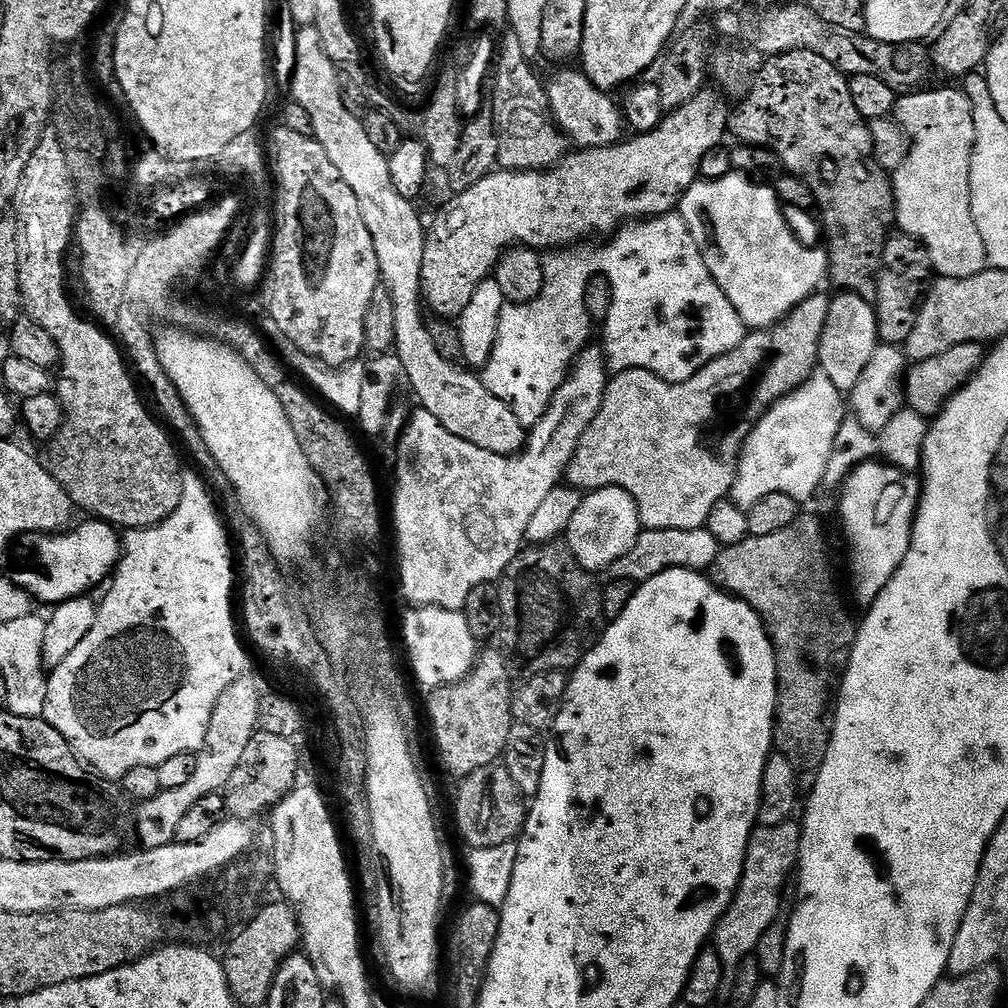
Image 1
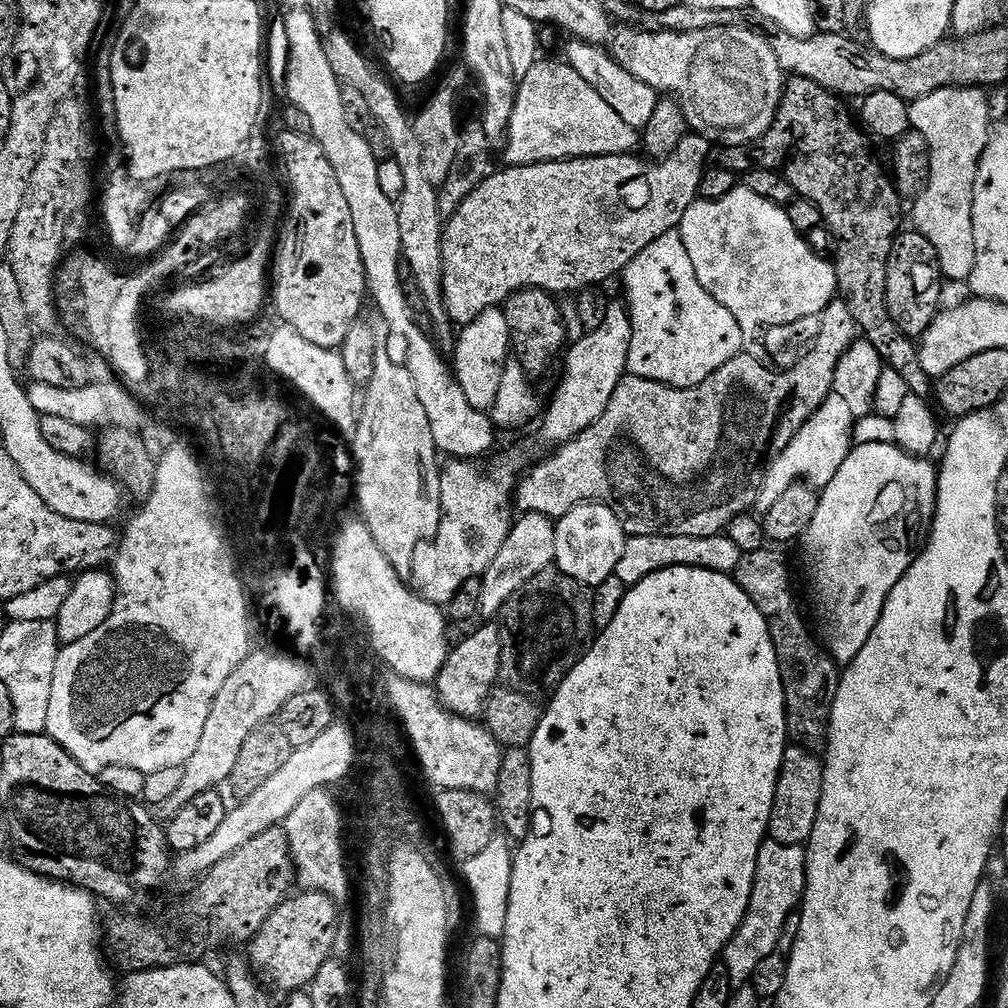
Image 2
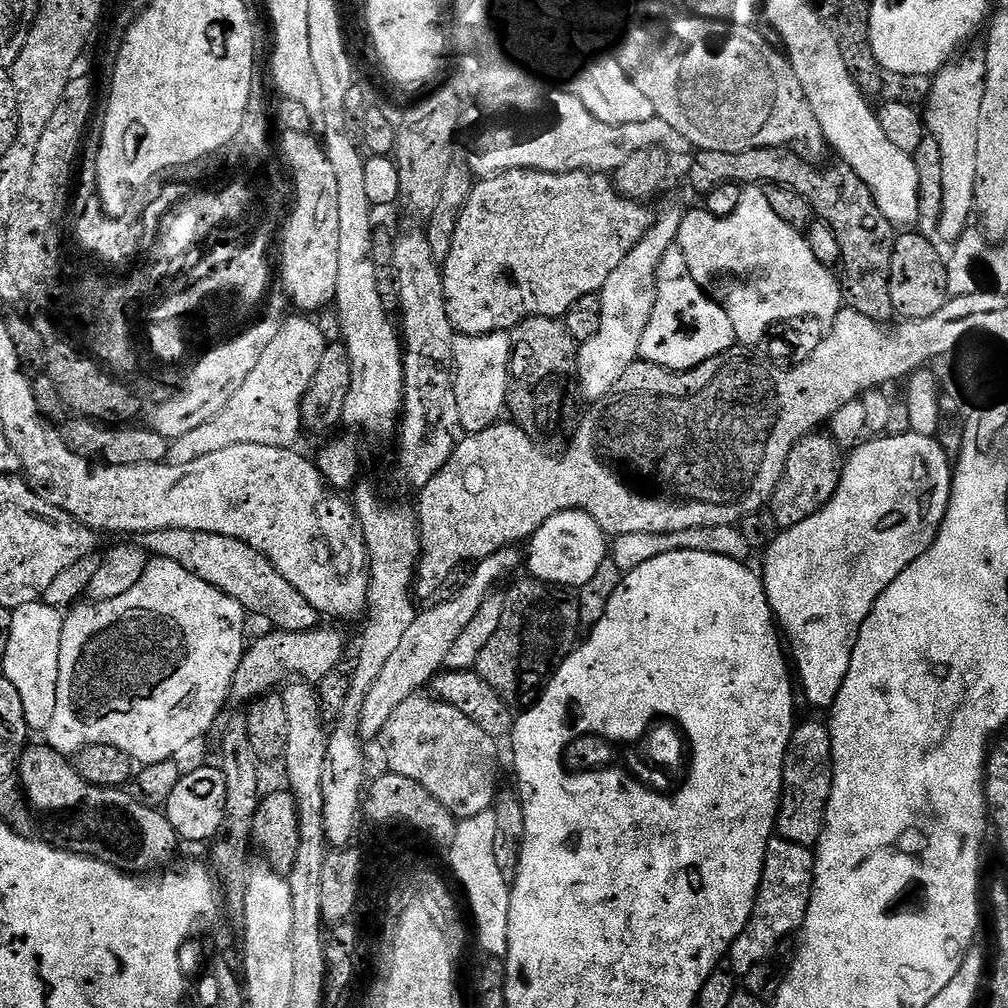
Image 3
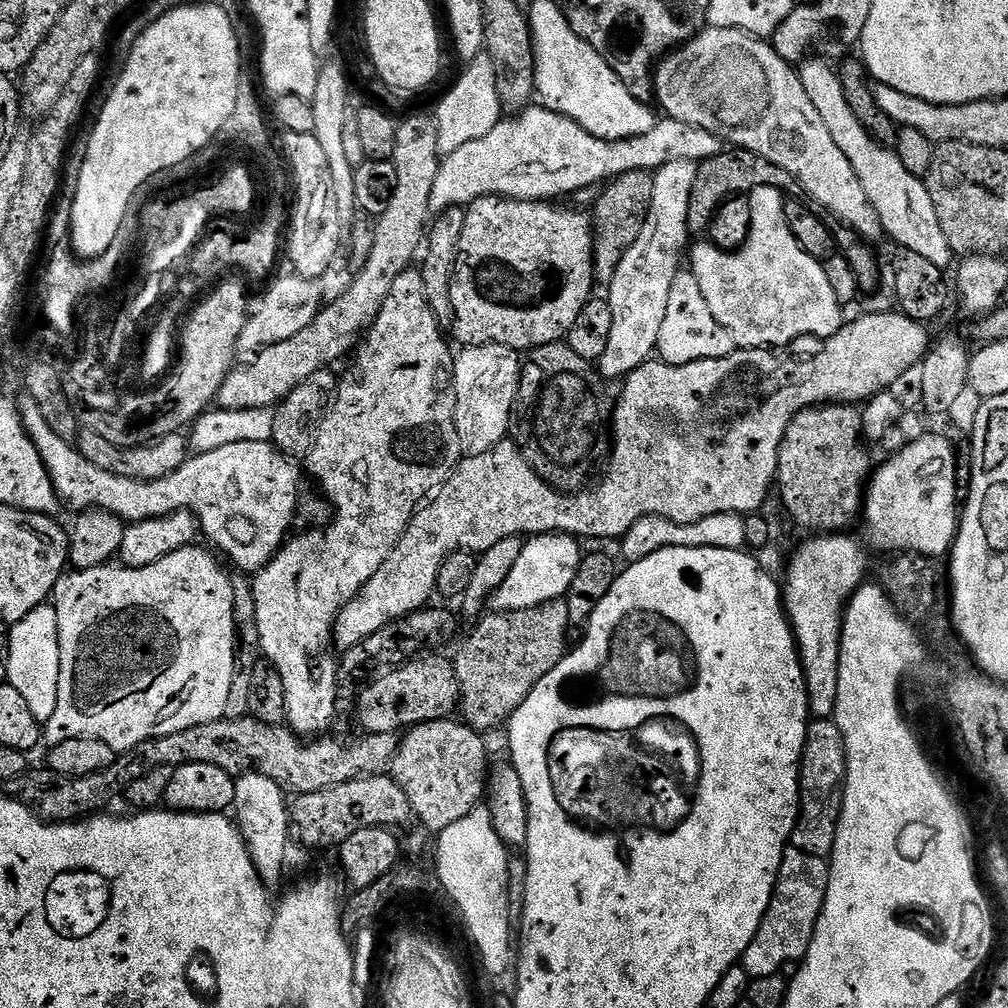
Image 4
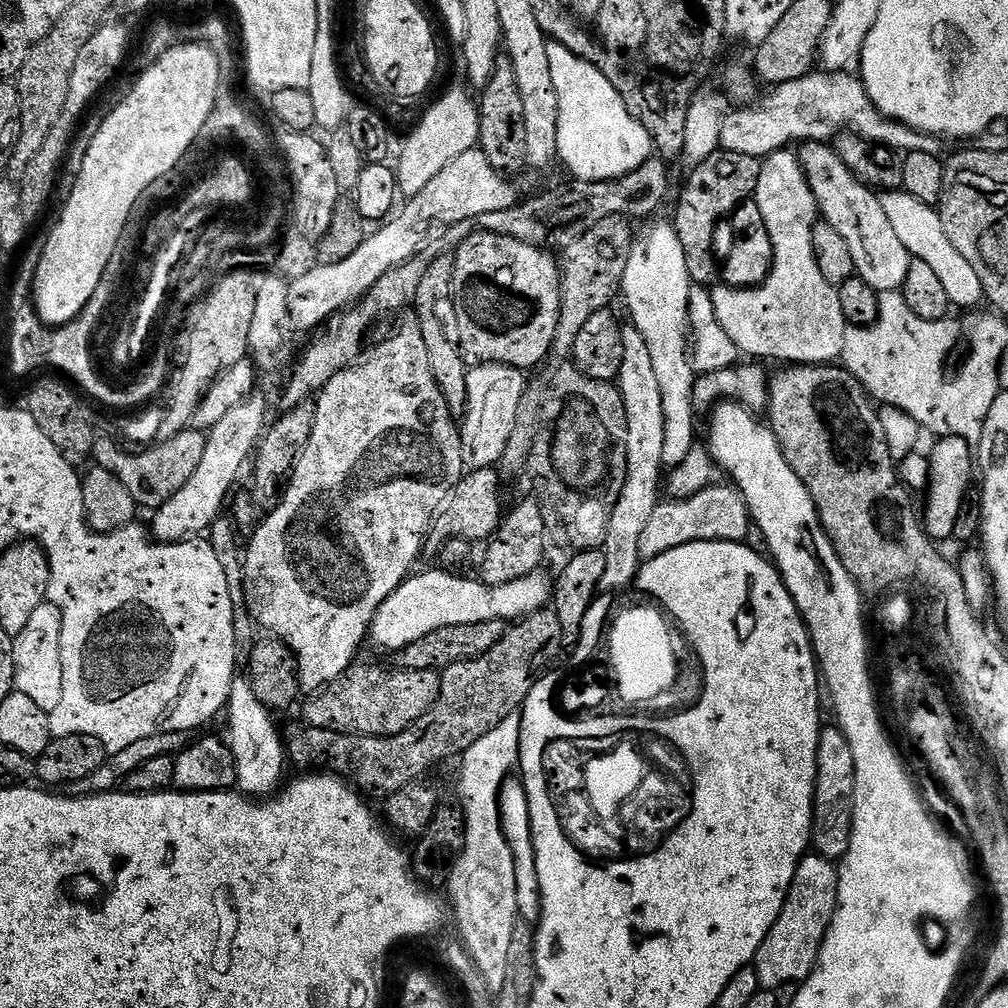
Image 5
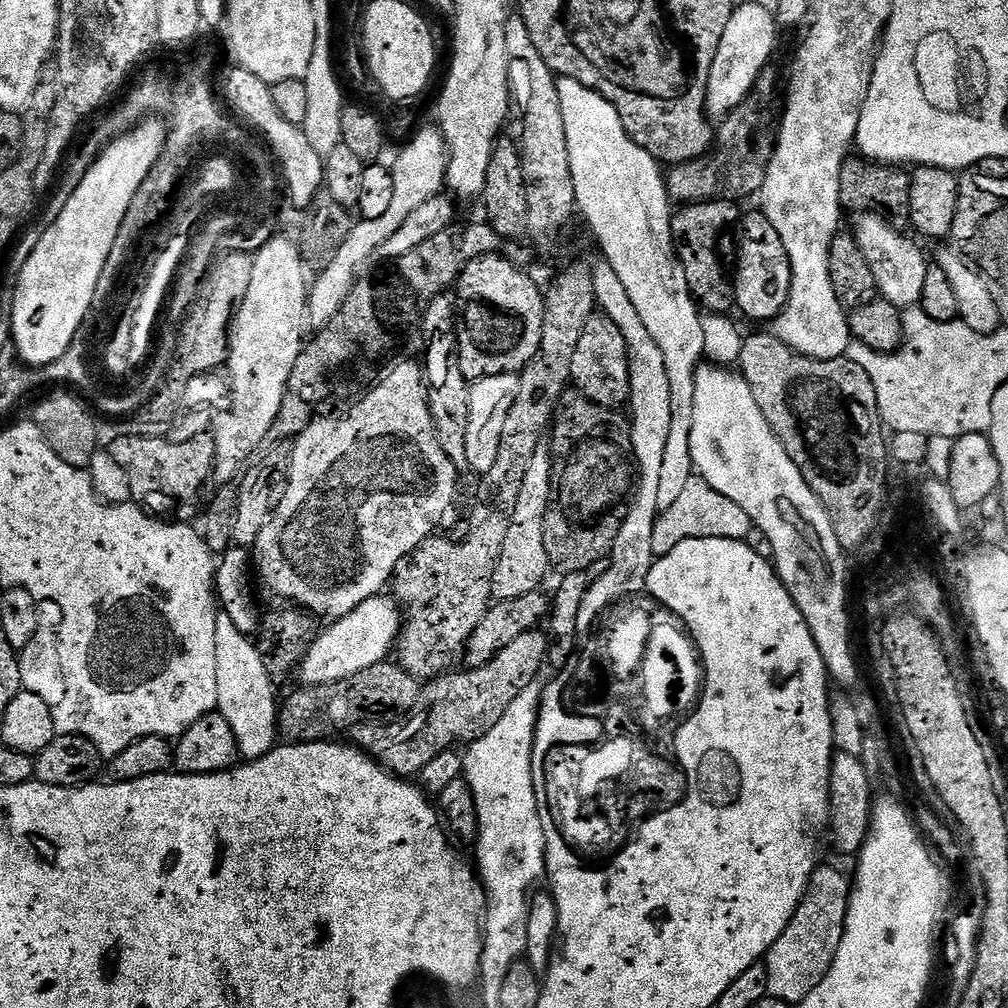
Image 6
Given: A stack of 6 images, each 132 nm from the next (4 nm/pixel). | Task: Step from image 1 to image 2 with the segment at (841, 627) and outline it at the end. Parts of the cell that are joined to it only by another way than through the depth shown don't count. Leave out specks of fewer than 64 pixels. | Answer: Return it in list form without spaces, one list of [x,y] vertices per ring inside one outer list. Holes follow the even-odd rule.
[[[765,546],[763,548],[759,548],[756,552],[746,552],[743,553],[740,557],[740,561],[738,562],[738,566],[736,567],[734,573],[734,579],[737,584],[739,584],[740,588],[745,592],[745,594],[750,597],[750,599],[754,602],[754,606],[758,606],[758,610],[768,619],[768,629],[772,632],[772,641],[774,642],[774,650],[778,654],[778,662],[780,663],[780,673],[782,674],[782,682],[784,683],[784,705],[786,706],[786,714],[788,715],[788,734],[793,745],[802,747],[802,748],[811,748],[813,750],[820,750],[825,747],[828,743],[828,723],[830,722],[830,718],[832,717],[832,703],[834,702],[834,698],[836,697],[836,691],[838,690],[838,686],[840,685],[840,677],[842,675],[841,669],[838,667],[835,660],[832,659],[831,656],[828,655],[827,651],[818,643],[817,637],[815,635],[812,636],[810,633],[804,629],[804,620],[800,617],[800,612],[796,609],[796,600],[792,597],[792,588],[788,585],[788,568],[784,565],[784,560],[779,556],[776,552],[771,552],[771,547]]]

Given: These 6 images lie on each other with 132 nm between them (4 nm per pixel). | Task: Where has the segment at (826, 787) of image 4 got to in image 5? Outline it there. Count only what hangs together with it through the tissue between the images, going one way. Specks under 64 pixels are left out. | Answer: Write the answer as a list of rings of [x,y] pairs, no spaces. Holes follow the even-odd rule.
[[[838,726],[821,727],[818,738],[818,762],[816,763],[816,793],[812,807],[812,842],[815,855],[825,856],[833,862],[843,860],[850,850],[852,837],[852,803],[856,793],[854,754],[850,754],[850,742]]]

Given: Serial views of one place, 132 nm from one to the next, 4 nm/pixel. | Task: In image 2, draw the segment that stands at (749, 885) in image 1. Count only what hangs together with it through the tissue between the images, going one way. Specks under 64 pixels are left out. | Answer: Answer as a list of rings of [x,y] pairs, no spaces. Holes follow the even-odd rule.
[[[765,839],[762,850],[758,850],[758,866],[754,874],[754,890],[750,894],[750,906],[740,925],[724,947],[722,962],[730,974],[733,985],[744,986],[749,983],[760,963],[781,946],[784,927],[788,919],[793,919],[804,899],[806,882],[807,851],[798,844],[783,844]]]

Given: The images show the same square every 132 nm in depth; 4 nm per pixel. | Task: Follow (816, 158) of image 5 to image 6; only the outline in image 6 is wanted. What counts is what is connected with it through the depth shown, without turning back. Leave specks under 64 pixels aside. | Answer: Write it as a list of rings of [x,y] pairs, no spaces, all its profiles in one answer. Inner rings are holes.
[[[860,214],[857,217],[854,235],[858,246],[862,246],[862,254],[866,254],[866,262],[870,262],[876,292],[902,310],[917,307],[922,298],[922,285],[926,282],[929,257],[924,257],[923,250],[914,241],[907,240],[905,233],[893,228],[884,217],[875,214]]]

